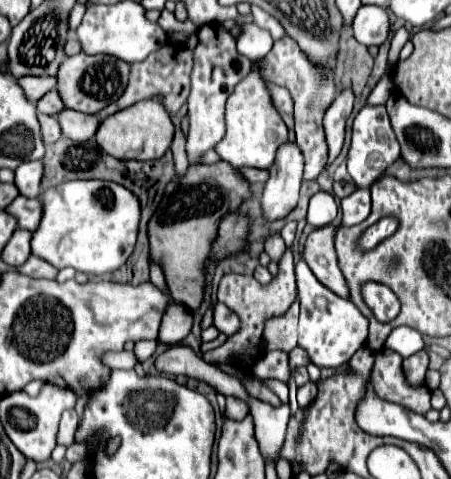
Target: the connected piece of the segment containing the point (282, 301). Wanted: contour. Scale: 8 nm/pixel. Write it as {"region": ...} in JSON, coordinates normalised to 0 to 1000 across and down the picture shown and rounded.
{"region":[[[636,516],[632,532],[623,537],[619,545],[619,570],[614,578],[605,578],[605,587],[596,595],[579,595],[565,578],[539,578],[539,574],[499,574],[486,591],[486,603],[481,603],[481,624],[490,633],[499,633],[503,641],[512,641],[534,666],[539,666],[539,683],[530,687],[530,695],[512,699],[499,720],[490,720],[486,729],[477,733],[463,733],[450,741],[450,749],[459,758],[512,758],[512,762],[525,762],[525,766],[539,766],[539,770],[557,770],[561,758],[570,754],[570,745],[583,741],[583,729],[579,720],[570,716],[579,708],[579,695],[583,695],[583,674],[588,666],[596,662],[614,662],[614,658],[627,658],[645,633],[654,628],[659,620],[659,599],[654,599],[654,570],[650,570],[650,532],[645,532],[645,520]]]}

